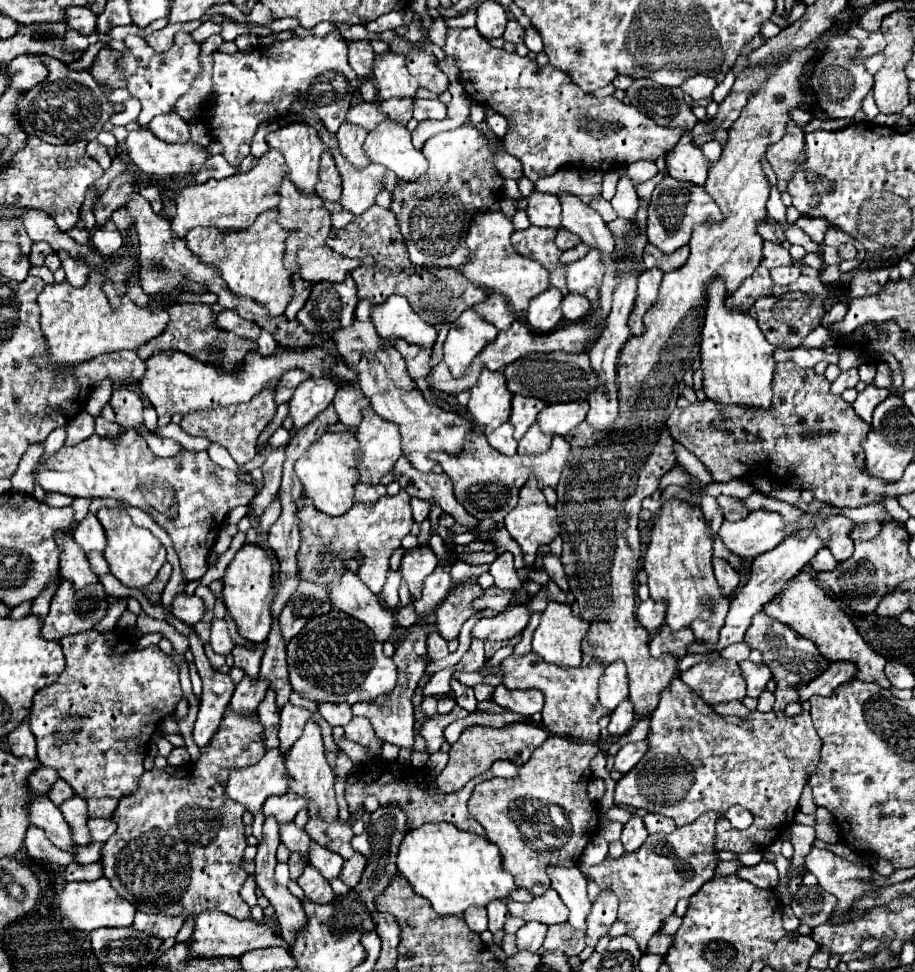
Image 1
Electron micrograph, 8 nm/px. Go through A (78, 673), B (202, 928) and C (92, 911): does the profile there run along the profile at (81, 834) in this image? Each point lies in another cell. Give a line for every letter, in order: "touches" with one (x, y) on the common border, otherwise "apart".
A: touches (84, 801)
B: apart
C: apart

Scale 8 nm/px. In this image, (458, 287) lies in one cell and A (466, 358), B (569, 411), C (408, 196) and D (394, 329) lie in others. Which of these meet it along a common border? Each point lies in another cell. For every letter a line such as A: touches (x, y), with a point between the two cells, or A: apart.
A: touches (460, 315)
B: apart
C: touches (407, 249)
D: touches (414, 308)

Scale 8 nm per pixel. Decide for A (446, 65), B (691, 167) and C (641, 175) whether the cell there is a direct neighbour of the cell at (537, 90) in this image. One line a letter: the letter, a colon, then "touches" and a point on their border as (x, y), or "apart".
A: touches (457, 65)
B: touches (674, 145)
C: touches (639, 159)

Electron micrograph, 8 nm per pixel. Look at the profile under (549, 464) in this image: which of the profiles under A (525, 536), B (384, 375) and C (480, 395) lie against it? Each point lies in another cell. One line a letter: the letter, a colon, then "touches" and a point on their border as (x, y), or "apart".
A: touches (518, 494)
B: touches (449, 453)
C: touches (479, 432)

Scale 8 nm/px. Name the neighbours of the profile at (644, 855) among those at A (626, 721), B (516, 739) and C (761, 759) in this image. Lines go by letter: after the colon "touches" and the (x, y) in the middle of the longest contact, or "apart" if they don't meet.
A: apart
B: apart
C: touches (713, 826)

